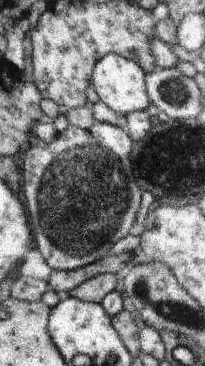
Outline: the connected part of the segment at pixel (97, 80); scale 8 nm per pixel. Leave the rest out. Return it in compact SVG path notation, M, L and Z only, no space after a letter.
M115 53L105 55L101 61L97 61L95 69L91 73L91 83L99 95L99 102L105 103L115 113L123 115L147 110L149 107L150 99L145 87L145 78L145 70L135 63L135 60L129 61L125 56Z

